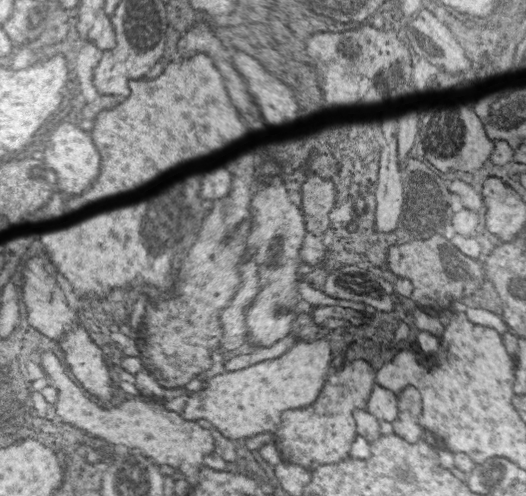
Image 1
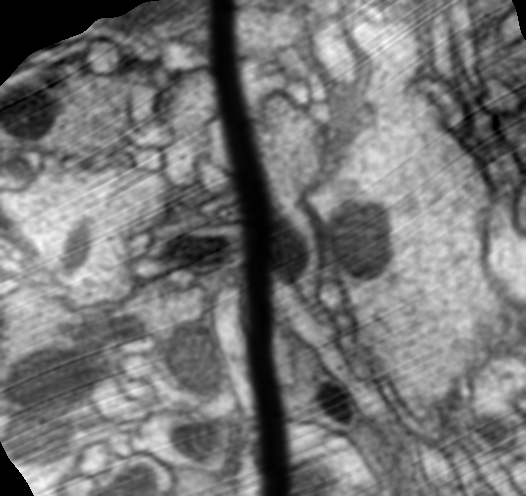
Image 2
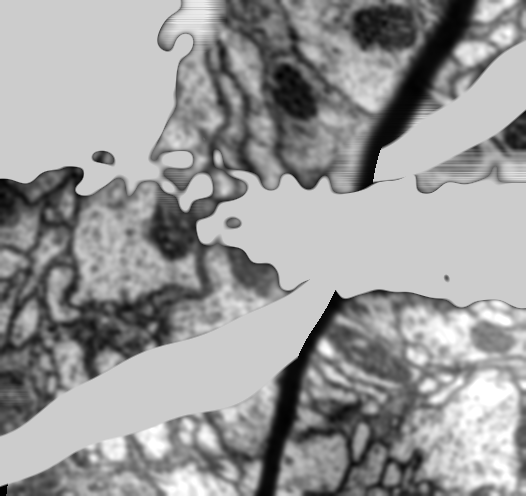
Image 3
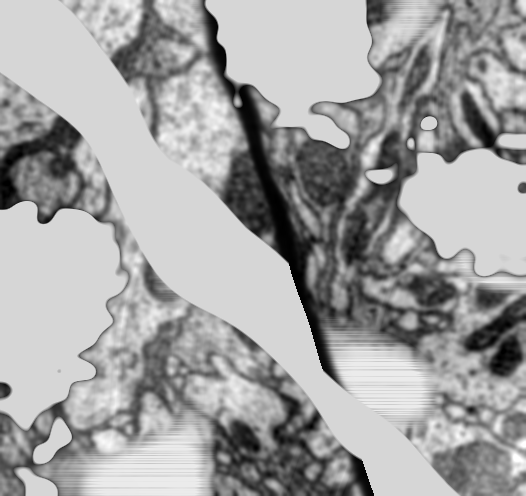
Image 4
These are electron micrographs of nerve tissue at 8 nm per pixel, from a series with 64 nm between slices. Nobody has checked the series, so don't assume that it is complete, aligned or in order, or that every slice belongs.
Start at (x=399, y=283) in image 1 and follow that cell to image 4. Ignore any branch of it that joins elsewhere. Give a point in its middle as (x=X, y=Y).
(x=449, y=265)

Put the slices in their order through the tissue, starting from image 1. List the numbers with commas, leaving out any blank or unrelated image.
1, 3, 2, 4

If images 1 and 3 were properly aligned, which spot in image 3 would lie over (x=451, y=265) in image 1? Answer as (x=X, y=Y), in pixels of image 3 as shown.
(x=478, y=337)

